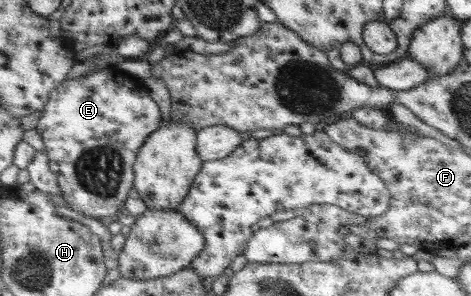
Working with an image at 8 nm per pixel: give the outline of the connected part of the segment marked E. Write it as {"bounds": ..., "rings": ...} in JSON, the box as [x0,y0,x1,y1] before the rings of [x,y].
{"bounds":[35,68,162,220],"rings":[[[96,68],[84,77],[66,79],[53,90],[35,130],[41,135],[49,156],[50,170],[58,176],[63,200],[71,210],[100,220],[126,210],[126,200],[135,187],[137,154],[146,139],[162,124],[158,104],[152,100],[148,88],[119,68]]]}

